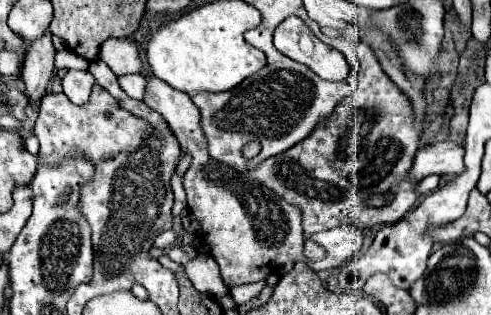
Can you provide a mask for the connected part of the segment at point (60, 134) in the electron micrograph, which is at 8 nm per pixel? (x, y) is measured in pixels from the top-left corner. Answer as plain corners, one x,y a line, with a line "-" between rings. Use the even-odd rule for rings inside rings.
95,85
89,101
83,105
71,103
65,93
45,95
33,133
41,145
37,155
39,163
55,165
63,163
67,155
87,155
87,159
91,159
91,163
97,165
99,161
107,161
117,153
131,153
139,149
143,139
155,135
155,129
147,121
119,107
119,103
109,95
107,89

